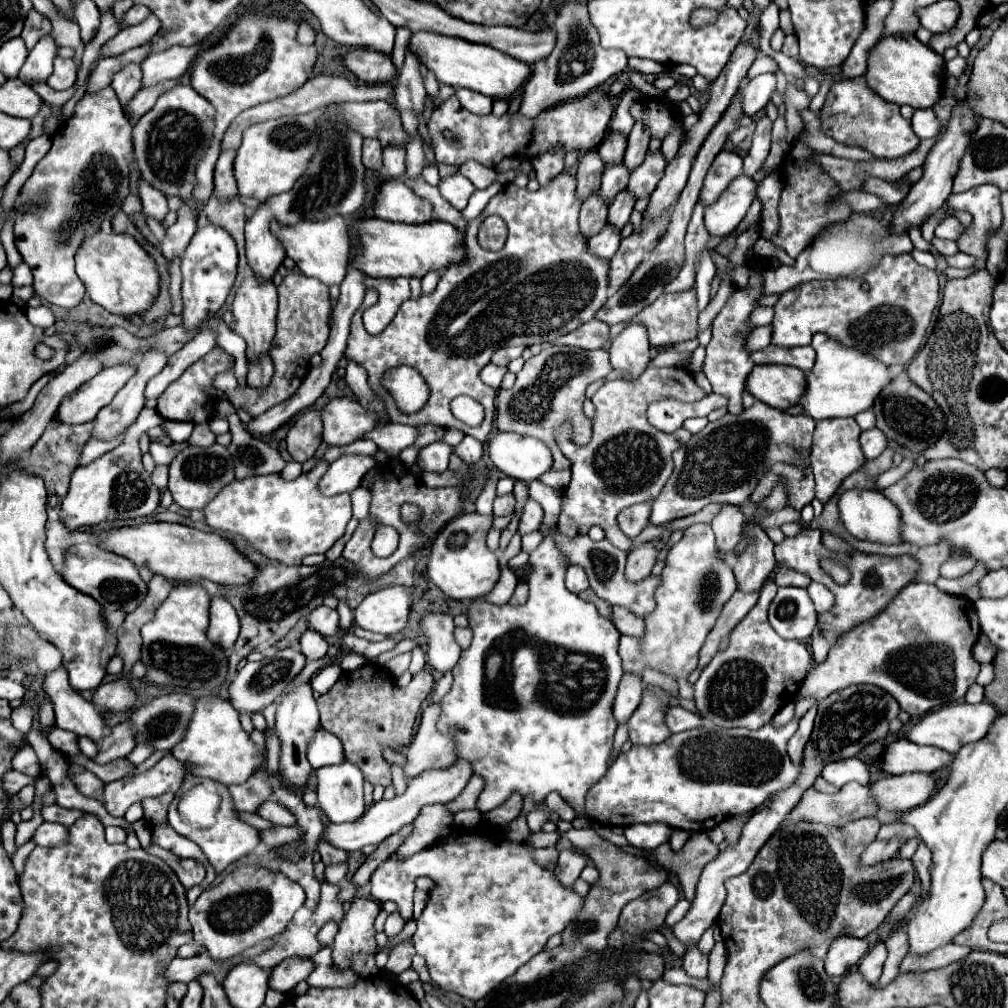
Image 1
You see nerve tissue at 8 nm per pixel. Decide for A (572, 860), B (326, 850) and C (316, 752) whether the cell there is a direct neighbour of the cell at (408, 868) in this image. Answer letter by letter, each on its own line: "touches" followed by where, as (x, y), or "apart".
A: touches (560, 880)
B: apart
C: apart

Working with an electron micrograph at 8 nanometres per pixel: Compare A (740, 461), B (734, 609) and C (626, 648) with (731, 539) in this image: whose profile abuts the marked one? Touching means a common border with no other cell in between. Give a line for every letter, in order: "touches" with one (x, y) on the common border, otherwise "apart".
A: touches (729, 503)
B: apart
C: touches (714, 536)

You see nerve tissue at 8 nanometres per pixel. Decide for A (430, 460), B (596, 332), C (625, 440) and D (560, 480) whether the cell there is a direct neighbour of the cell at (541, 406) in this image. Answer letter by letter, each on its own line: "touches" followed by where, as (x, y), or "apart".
A: apart
B: touches (561, 344)
C: touches (577, 443)
D: touches (560, 469)

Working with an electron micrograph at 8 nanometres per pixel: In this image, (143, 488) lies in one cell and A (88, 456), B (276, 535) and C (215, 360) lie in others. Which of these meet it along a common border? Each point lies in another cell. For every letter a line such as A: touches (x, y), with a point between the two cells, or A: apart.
A: touches (107, 451)
B: apart
C: touches (159, 414)

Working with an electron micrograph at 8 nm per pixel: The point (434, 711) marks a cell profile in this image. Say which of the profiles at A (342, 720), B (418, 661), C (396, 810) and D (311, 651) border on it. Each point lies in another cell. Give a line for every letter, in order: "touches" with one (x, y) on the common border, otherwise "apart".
A: touches (410, 742)
B: apart
C: touches (435, 768)
D: apart

